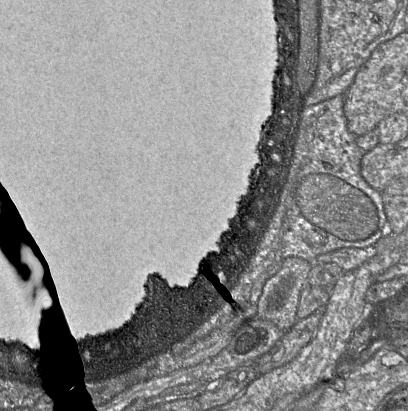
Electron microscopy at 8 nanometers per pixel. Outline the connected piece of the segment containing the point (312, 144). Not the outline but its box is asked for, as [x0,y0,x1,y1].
[189,93,387,343]

